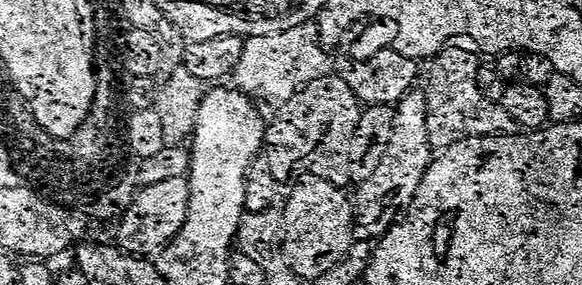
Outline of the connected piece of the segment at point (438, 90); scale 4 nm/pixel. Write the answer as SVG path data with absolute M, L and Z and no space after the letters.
M448 45L444 50L439 51L431 60L432 69L427 70L426 94L428 97L428 132L430 133L433 148L447 149L452 147L458 141L466 141L474 137L482 137L483 135L518 135L521 134L522 128L518 121L506 113L506 109L501 104L490 101L486 97L486 93L482 93L482 89L478 85L478 73L482 66L481 56L477 54L471 46L468 45Z

